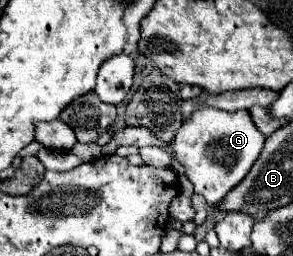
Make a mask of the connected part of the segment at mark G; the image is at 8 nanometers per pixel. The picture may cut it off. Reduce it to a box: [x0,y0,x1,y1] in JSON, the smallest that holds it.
[173,107,265,205]

